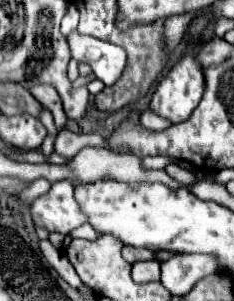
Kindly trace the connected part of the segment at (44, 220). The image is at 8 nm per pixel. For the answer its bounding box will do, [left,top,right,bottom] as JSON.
[31,181,87,235]

